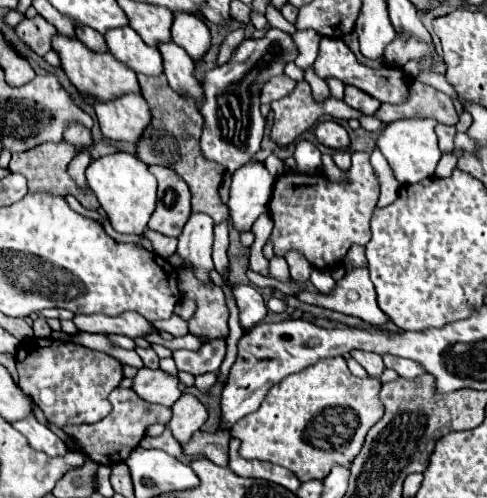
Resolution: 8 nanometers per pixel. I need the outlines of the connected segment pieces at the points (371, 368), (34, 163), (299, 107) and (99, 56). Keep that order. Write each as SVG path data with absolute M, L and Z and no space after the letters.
M352 350L350 352L352 358L356 358L362 368L370 374L370 376L380 376L382 370L384 370L384 362L382 362L382 356L378 354L372 354L372 352L362 352L362 350Z
M46 142L46 144L40 144L40 146L36 146L36 148L32 148L32 150L26 150L26 152L20 152L20 154L12 154L12 160L10 160L10 172L18 172L18 174L22 174L22 176L26 176L28 178L28 190L30 192L42 192L42 190L48 190L48 192L52 192L52 194L62 194L62 192L68 192L70 190L70 194L84 206L84 208L88 208L88 210L96 210L100 204L98 204L98 200L96 200L96 196L92 194L92 190L90 190L90 186L86 184L84 188L78 188L70 178L68 178L68 164L72 162L72 158L76 156L76 154L80 154L82 152L82 148L76 148L76 146L72 146L72 144L68 144L68 142L56 142L56 144L52 144L52 142Z
M306 80L296 82L296 88L294 88L288 96L284 96L284 98L272 102L272 112L274 112L274 124L272 124L272 130L270 130L270 140L274 140L274 142L280 144L280 146L286 146L286 144L296 142L296 138L298 138L302 132L306 132L322 114L332 116L332 118L344 118L344 120L362 116L360 112L350 110L350 106L348 106L346 102L336 100L336 98L328 98L328 100L324 100L324 102L314 102L312 96L310 96L310 84L308 84Z
M56 34L52 38L52 50L60 56L60 66L66 72L68 80L84 92L90 92L96 96L96 100L106 102L112 98L118 98L122 94L140 94L140 86L136 80L134 70L130 70L128 66L124 66L120 60L116 60L110 52L94 52L88 46L84 46L78 38L68 38L62 34Z

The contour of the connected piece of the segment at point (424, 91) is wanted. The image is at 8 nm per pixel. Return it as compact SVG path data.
M412 80L408 88L408 100L402 104L382 104L378 112L374 114L384 124L402 120L402 118L426 118L432 116L440 124L454 126L458 122L458 112L454 108L454 102L444 92L420 82Z

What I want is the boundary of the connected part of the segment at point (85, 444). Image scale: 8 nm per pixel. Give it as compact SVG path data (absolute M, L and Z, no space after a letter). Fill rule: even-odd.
M116 387L116 390L110 392L110 404L112 404L112 412L102 418L96 424L82 424L64 426L64 434L72 440L64 442L68 446L68 450L78 450L84 452L92 462L100 464L100 466L114 466L116 462L122 462L128 458L128 454L140 444L140 440L146 434L146 428L152 424L168 424L172 418L172 410L160 404L150 404L146 400L142 400L134 390L126 390L126 388Z

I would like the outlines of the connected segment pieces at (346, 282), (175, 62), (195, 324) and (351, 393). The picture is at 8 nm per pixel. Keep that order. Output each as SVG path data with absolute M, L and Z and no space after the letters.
M354 268L346 272L344 278L336 282L332 294L300 292L298 300L332 312L360 318L372 326L382 326L388 322L388 318L376 304L376 292L368 276L368 268Z
M160 42L158 50L162 54L164 74L170 82L170 86L176 92L192 96L196 100L196 104L200 104L202 102L202 86L194 76L194 62L186 54L186 50L176 46L174 42Z
M180 270L178 286L184 298L196 300L198 308L192 316L190 332L204 342L212 342L216 338L228 336L228 306L224 298L224 290L216 284L204 286L196 276L188 274L188 270Z
M342 356L308 366L268 390L260 408L232 426L232 438L242 442L242 456L288 468L300 482L324 480L332 466L352 466L366 432L384 414L378 398L378 378L354 376Z

